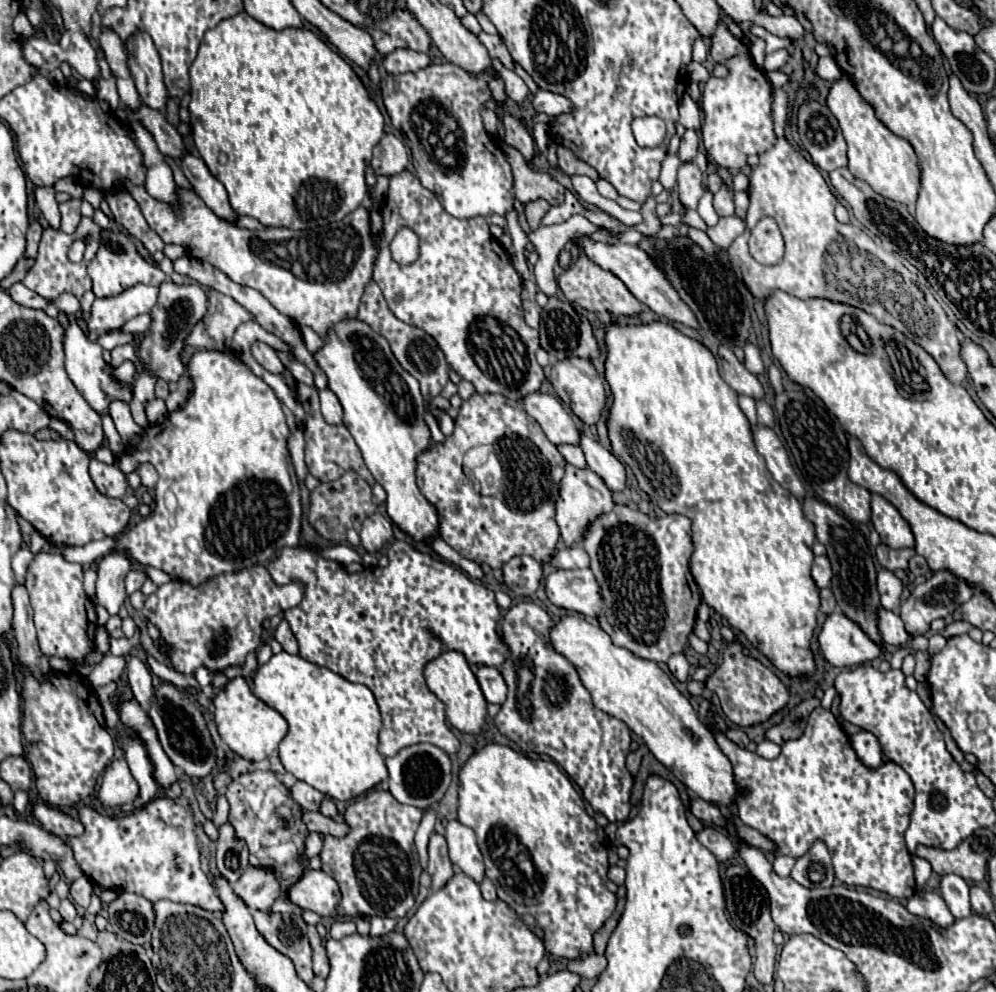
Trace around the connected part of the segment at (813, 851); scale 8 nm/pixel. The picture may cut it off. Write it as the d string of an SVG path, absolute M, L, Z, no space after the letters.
M822 842L814 846L796 860L792 868L792 878L806 888L828 888L834 882L834 870L830 854Z

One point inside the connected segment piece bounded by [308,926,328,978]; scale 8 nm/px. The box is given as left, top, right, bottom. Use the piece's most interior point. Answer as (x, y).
(320, 961)

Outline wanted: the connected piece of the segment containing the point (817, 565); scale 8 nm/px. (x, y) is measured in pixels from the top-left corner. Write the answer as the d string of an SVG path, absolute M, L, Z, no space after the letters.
M816 556L814 564L812 564L812 580L816 582L818 588L826 588L830 584L832 578L832 570L830 570L830 562L826 556Z

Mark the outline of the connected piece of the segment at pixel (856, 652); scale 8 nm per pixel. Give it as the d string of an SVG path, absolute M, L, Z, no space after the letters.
M832 612L826 616L822 630L818 634L818 644L824 658L832 666L846 666L846 668L872 662L882 652L880 646L876 646L842 612Z

